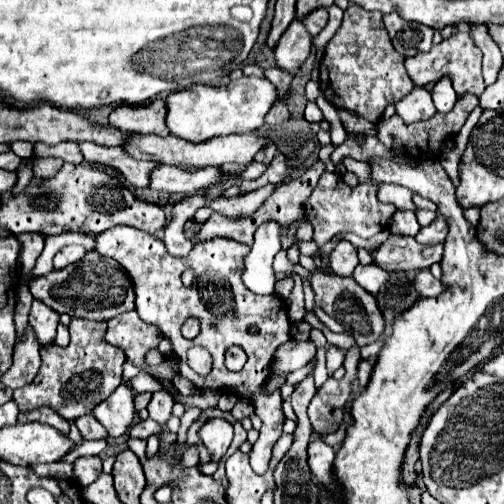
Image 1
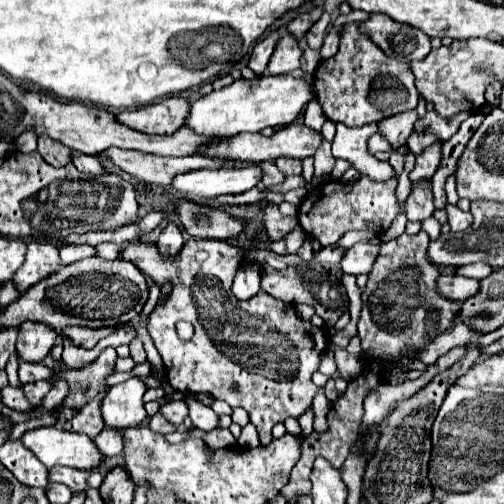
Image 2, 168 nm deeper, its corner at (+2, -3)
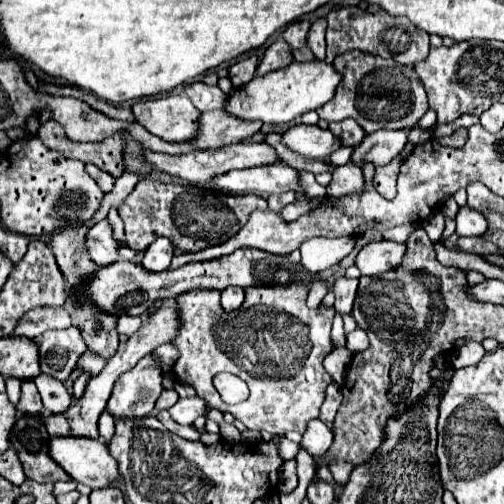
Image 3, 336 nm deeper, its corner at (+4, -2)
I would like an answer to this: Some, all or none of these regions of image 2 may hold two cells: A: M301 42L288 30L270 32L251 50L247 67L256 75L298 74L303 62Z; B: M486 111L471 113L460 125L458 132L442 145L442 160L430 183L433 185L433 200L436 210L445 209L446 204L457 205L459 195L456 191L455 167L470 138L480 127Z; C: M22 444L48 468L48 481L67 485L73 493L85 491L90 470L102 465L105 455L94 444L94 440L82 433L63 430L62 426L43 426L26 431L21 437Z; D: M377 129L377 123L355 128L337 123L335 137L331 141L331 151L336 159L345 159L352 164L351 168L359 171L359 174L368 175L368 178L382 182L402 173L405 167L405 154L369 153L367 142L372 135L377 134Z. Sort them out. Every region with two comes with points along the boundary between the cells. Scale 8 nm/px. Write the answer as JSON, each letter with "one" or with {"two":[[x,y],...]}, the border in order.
{"A":{"two":[[279,30],[278,38],[266,65],[266,72]]},"B":{"two":[[452,175],[444,184],[447,203]]},"C":{"two":[[48,469],[51,466],[65,465],[89,471]]},"D":{"two":[[374,154],[379,160],[385,161],[391,166],[395,176]]}}

